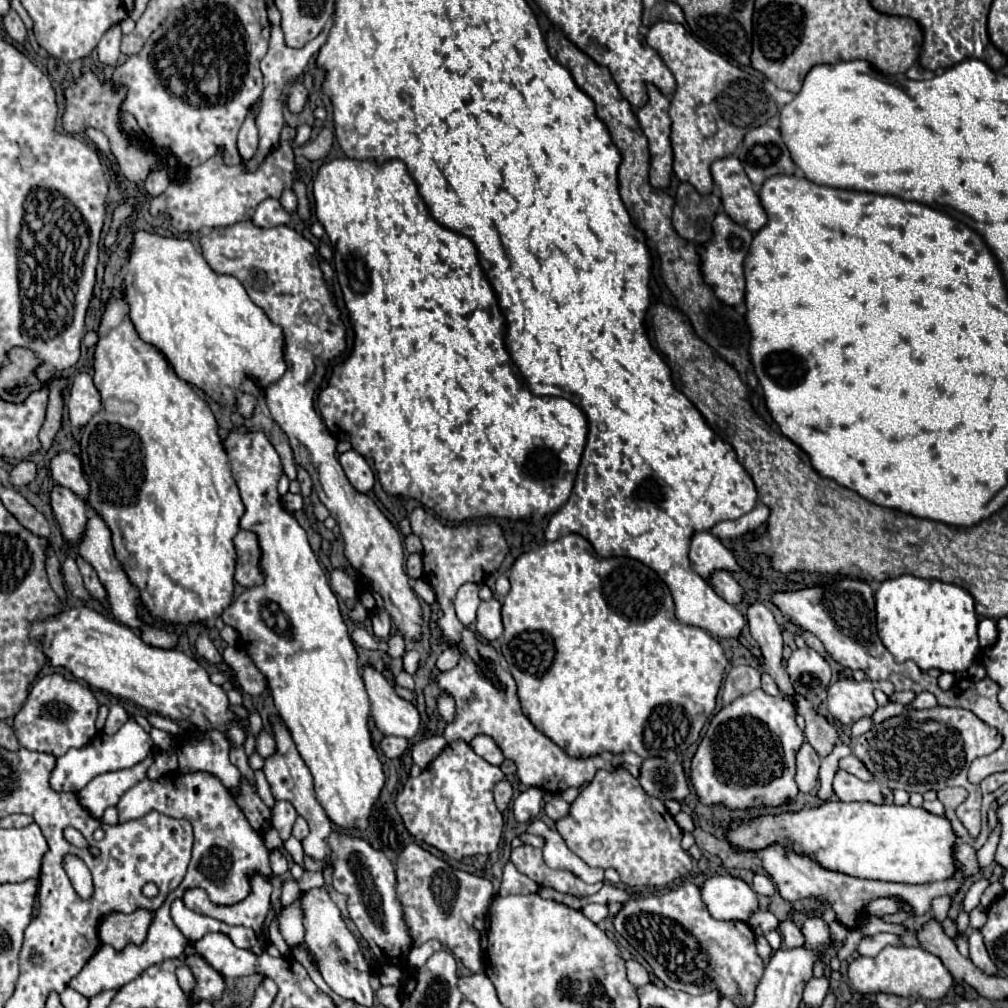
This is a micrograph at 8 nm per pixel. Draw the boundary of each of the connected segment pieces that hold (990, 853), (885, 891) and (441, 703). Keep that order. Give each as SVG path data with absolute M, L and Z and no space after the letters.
M1000 829L990 833L986 845L978 851L978 861L980 861L982 867L986 867L986 865L990 865L994 861L994 853L996 853L996 845L998 845L998 835L1000 835Z
M770 843L764 849L756 849L754 857L760 859L762 867L768 871L768 875L772 877L774 885L778 885L780 895L786 901L798 901L804 897L816 897L816 899L824 899L838 915L838 921L852 929L856 927L858 919L864 913L864 907L870 899L880 897L880 895L894 895L894 897L902 897L904 901L910 903L912 911L916 915L924 915L930 911L930 903L932 899L940 897L940 895L954 895L960 885L962 885L962 873L960 873L960 865L958 871L952 879L948 879L948 883L926 883L926 885L904 885L904 883L884 883L884 881L870 881L870 879L860 879L860 877L852 877L840 871L830 871L820 867L812 855L798 855L794 853L790 847L782 845L782 843Z
M442 695L442 697L438 699L438 711L440 711L440 715L442 715L446 721L452 721L452 719L454 719L454 703L452 703L452 697Z

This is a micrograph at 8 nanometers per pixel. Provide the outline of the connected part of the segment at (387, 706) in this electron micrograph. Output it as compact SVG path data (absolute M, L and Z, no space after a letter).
M366 667L364 673L366 691L370 695L372 703L372 717L378 725L378 729L384 735L396 735L412 739L420 731L420 713L410 703L400 699L394 693L394 687L372 667Z

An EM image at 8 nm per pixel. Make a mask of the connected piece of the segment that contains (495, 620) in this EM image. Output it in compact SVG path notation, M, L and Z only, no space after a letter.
M496 597L482 601L478 607L478 621L476 621L476 631L488 639L494 641L502 635L502 605Z

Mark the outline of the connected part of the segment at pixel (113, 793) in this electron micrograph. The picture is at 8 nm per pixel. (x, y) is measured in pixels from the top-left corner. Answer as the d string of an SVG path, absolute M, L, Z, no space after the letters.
M148 757L144 765L136 765L136 767L124 769L124 771L104 773L104 775L98 775L96 779L92 779L78 793L80 799L84 799L84 807L88 807L88 811L92 811L92 815L96 819L100 819L108 807L114 807L120 801L120 795L124 795L124 791L128 791L128 787L132 787L132 783L138 783L140 779L146 777L146 769L148 769L150 761L152 761L152 757Z

